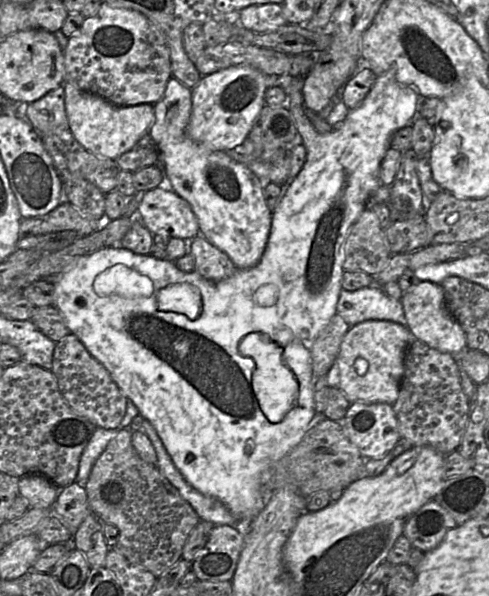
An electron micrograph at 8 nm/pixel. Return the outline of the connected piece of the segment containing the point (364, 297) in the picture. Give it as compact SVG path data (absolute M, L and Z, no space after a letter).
M378 284L356 291L340 292L336 314L350 326L364 321L390 321L406 326L400 301L388 297Z

